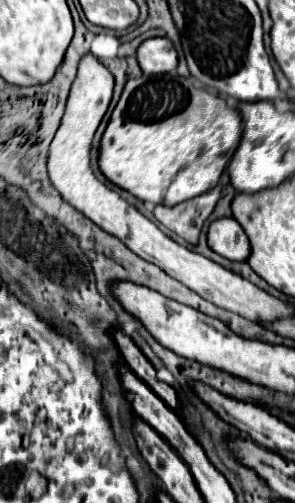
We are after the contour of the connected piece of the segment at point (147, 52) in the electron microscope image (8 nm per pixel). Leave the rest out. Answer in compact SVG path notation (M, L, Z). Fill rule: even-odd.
M148 38L136 50L138 66L144 74L166 74L178 66L176 50L168 38Z

